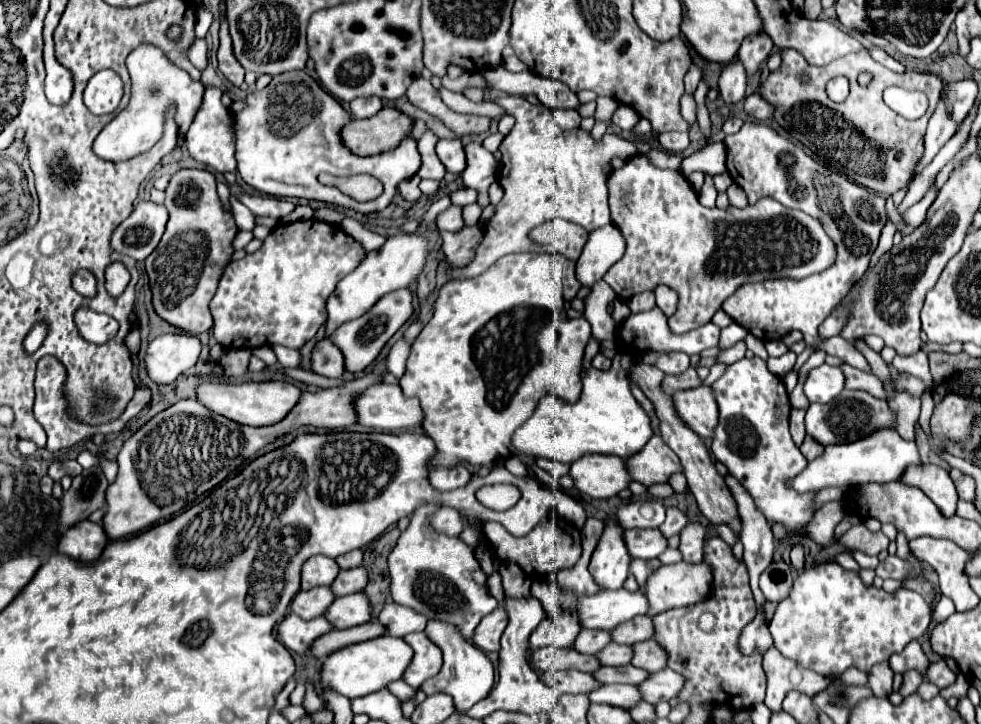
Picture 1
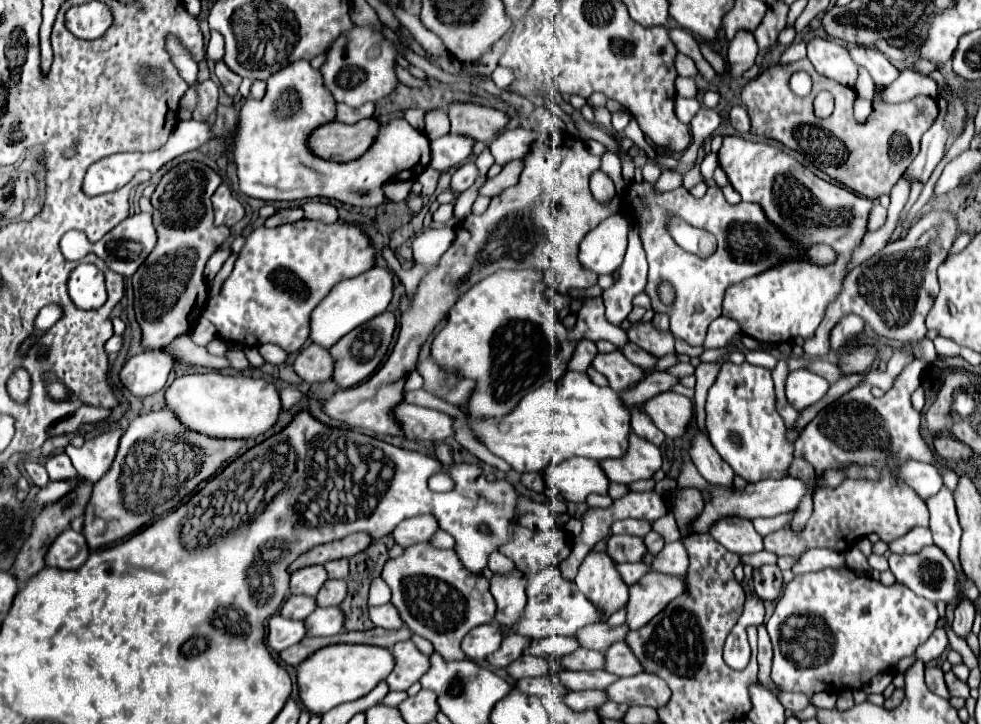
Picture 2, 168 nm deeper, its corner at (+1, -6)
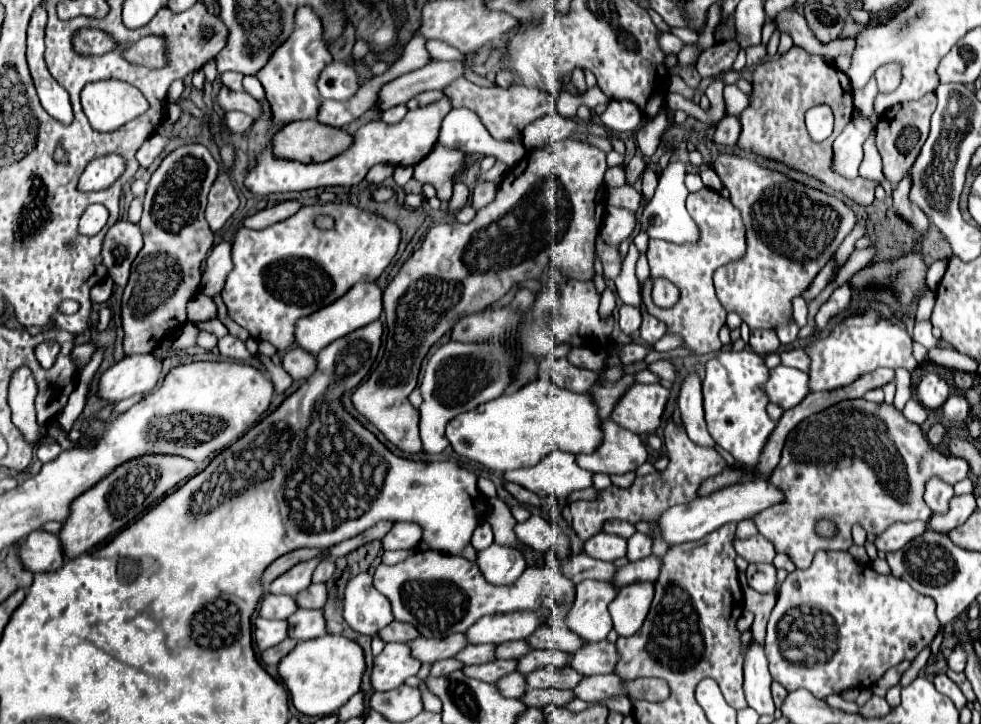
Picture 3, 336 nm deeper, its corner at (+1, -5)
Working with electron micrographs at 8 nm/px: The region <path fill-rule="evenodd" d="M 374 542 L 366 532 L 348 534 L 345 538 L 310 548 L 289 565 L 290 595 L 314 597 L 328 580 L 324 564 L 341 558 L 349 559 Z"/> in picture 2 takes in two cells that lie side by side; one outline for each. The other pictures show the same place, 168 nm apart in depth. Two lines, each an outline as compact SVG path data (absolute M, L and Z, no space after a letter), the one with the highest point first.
M366 532L348 534L345 538L323 543L316 546L316 548L310 548L289 565L288 571L292 573L308 566L324 565L329 561L341 558L349 559L351 556L368 548L371 542L374 541Z
M324 565L308 566L290 573L290 595L304 595L314 597L321 586L328 580Z

